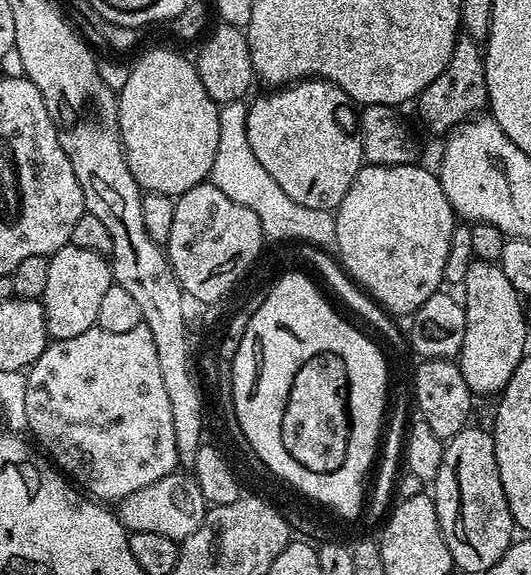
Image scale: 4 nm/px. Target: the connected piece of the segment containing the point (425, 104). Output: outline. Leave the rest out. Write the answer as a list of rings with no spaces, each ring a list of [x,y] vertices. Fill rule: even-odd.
[[[467,36],[457,37],[450,64],[446,64],[442,76],[438,76],[434,84],[430,84],[420,93],[414,106],[420,109],[421,120],[434,133],[444,136],[455,130],[461,122],[467,122],[469,118],[479,115],[487,105],[488,93],[481,43]]]

